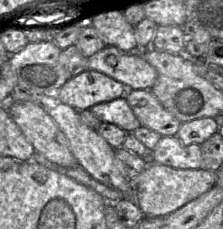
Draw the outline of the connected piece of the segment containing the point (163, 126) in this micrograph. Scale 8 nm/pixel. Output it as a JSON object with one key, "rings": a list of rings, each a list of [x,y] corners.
{"rings":[[[150,89],[127,90],[124,96],[140,125],[161,136],[176,136],[182,122],[169,112]]]}

